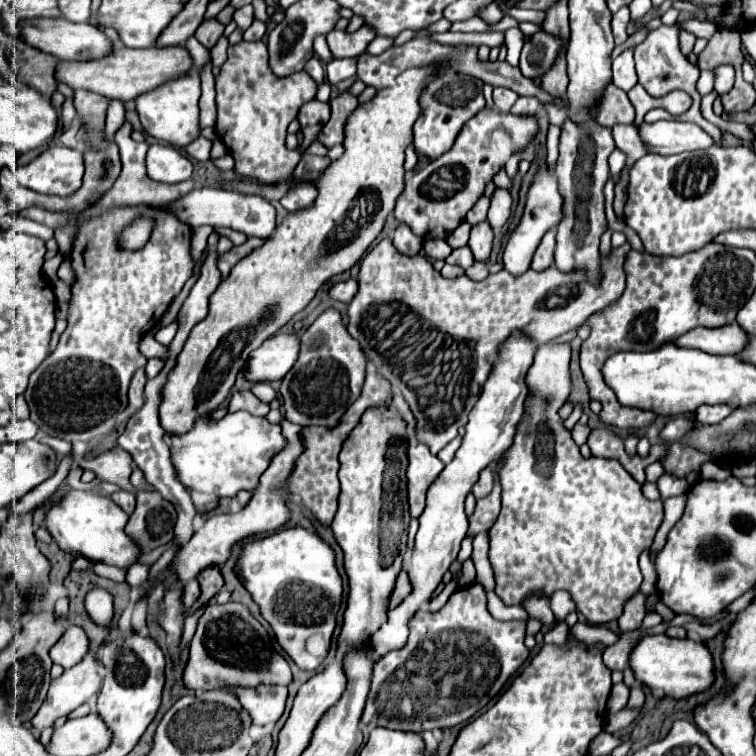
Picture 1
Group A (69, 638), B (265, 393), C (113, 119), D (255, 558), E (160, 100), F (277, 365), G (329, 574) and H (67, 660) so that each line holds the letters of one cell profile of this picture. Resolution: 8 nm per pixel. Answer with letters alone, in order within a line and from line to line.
A H
B
C
D G
E
F

